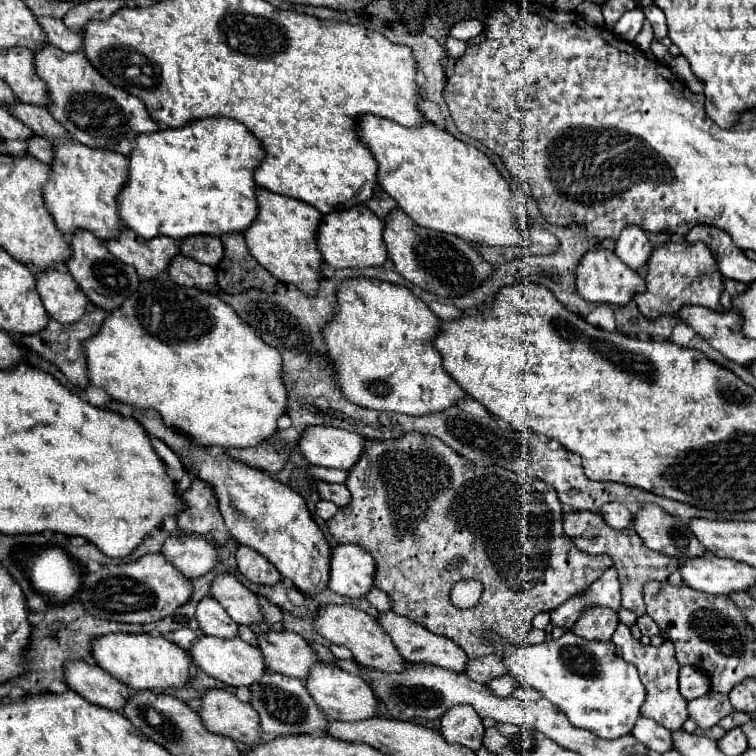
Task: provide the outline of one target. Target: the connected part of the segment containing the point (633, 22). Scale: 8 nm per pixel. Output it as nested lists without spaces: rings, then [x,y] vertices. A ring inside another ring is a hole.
[[[632,9],[622,15],[614,27],[614,34],[626,41],[634,41],[634,37],[642,29],[642,23],[644,23],[644,15],[638,13],[638,9]]]

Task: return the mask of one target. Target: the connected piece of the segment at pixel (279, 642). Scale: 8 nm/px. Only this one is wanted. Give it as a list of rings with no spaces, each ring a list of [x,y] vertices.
[[[266,631],[256,633],[258,649],[262,651],[264,665],[268,671],[290,675],[296,679],[306,679],[308,669],[318,657],[308,647],[298,633],[292,631]]]

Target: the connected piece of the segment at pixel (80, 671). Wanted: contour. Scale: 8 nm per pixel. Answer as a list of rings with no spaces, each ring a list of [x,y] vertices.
[[[70,661],[64,665],[64,681],[86,701],[110,711],[120,711],[130,697],[130,689],[124,683],[86,661]]]

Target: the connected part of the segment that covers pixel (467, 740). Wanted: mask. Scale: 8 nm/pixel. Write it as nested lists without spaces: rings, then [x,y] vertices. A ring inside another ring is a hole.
[[[456,705],[448,709],[440,719],[440,733],[448,743],[458,743],[468,749],[482,747],[482,719],[470,705]]]

